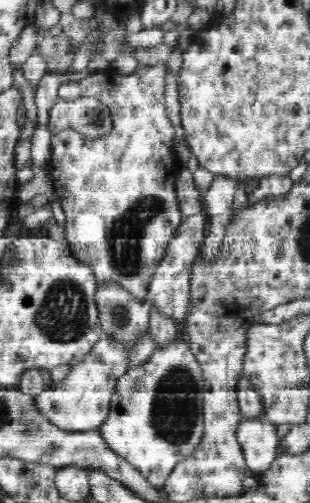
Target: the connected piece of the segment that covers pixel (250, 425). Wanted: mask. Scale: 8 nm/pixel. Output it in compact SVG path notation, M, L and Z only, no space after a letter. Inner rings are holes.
M243 417L237 426L236 438L244 450L247 467L262 478L280 453L276 425L261 417Z

